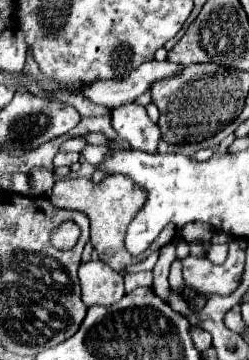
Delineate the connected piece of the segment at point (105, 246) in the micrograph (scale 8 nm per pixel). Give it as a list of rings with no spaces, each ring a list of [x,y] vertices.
[[[109,175],[99,183],[93,183],[89,177],[71,177],[71,179],[65,179],[63,185],[55,183],[55,187],[49,195],[49,201],[57,209],[81,211],[89,217],[89,223],[91,223],[91,239],[89,241],[91,241],[91,245],[99,253],[99,259],[105,261],[111,269],[115,269],[119,273],[123,271],[125,265],[145,261],[153,251],[159,251],[161,247],[165,247],[167,243],[171,243],[175,239],[175,225],[167,225],[167,229],[163,229],[163,233],[159,233],[159,237],[149,245],[149,249],[143,255],[127,253],[127,249],[125,249],[127,225],[131,223],[131,219],[135,217],[135,213],[141,209],[143,201],[145,201],[143,189],[139,189],[129,177]]]

